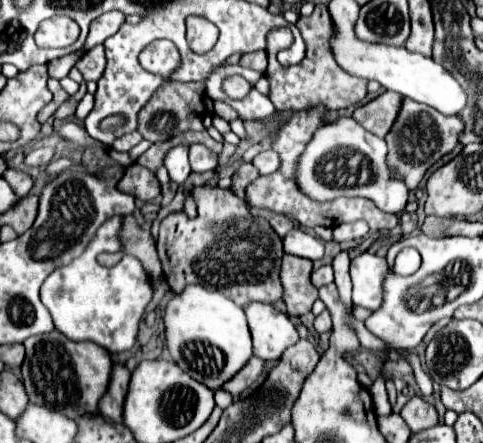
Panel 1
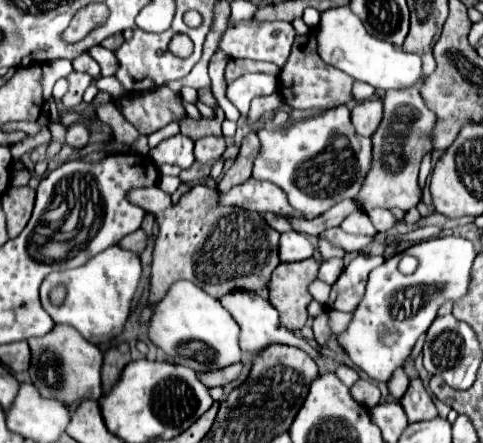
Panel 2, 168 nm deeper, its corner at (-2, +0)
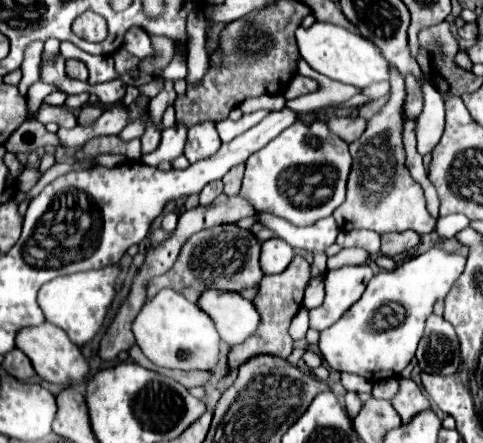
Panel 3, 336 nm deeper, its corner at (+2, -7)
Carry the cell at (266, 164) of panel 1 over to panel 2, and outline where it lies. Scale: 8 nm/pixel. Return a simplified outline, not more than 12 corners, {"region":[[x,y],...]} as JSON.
{"region":[[344,104],[258,130],[252,178],[314,220],[372,164]]}

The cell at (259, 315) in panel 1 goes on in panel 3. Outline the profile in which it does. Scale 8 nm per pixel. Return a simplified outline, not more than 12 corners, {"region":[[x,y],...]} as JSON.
{"region":[[206,291],[198,305],[234,347],[260,327],[254,303],[232,291]]}

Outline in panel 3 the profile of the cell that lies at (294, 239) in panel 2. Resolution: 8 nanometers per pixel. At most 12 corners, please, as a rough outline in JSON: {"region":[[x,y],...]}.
{"region":[[284,239],[262,243],[266,275],[282,273],[294,259]]}

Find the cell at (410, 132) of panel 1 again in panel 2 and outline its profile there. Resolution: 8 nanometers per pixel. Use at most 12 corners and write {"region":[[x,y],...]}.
{"region":[[418,88],[388,90],[372,172],[354,200],[408,212],[436,116]]}

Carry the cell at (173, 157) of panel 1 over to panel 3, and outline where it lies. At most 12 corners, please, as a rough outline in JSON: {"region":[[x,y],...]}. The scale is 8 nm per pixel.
{"region":[[186,127],[162,131],[156,151],[142,155],[142,163],[156,167],[184,155]]}

